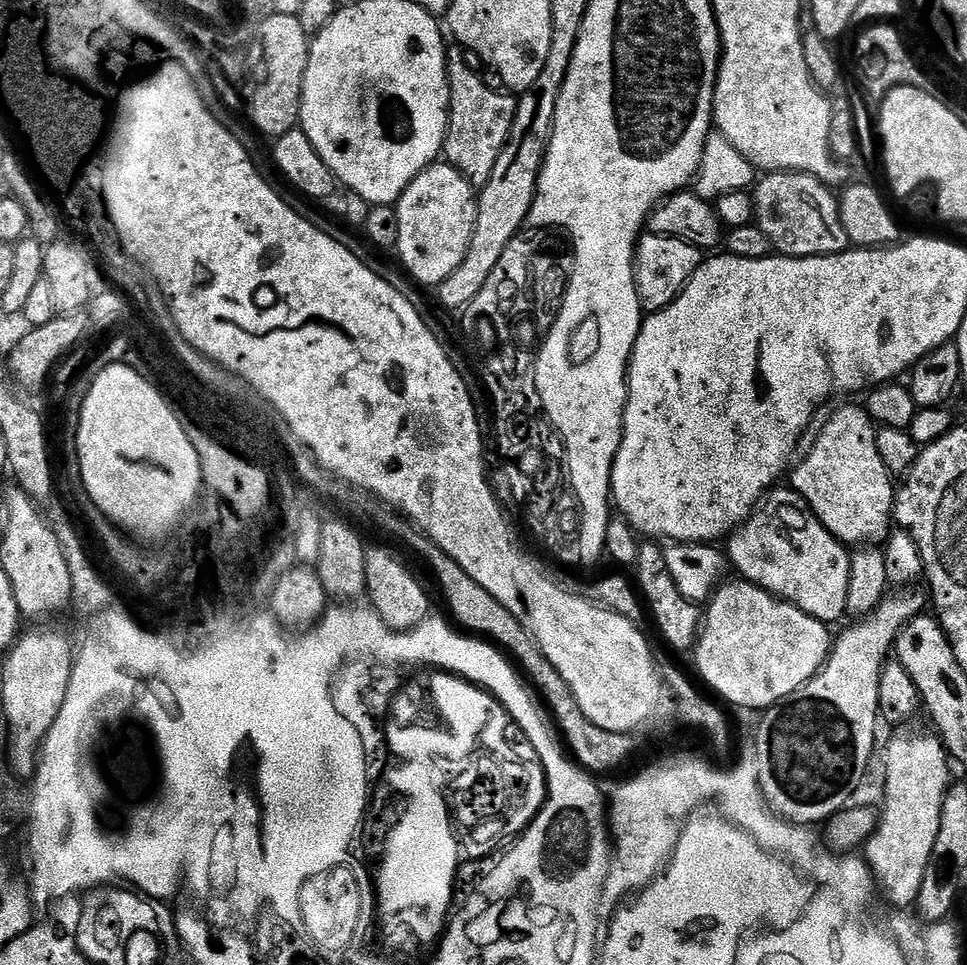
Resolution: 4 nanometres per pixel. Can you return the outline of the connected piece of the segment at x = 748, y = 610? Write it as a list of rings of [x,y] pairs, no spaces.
[[[743,578],[735,579],[736,580],[729,579],[727,582],[721,583],[720,587],[711,593],[710,599],[707,601],[706,611],[702,616],[700,635],[696,637],[696,646],[694,649],[696,668],[700,671],[701,678],[704,679],[726,703],[737,704],[740,708],[760,708],[759,710],[767,710],[771,708],[773,704],[777,704],[779,700],[785,700],[790,694],[799,692],[803,684],[810,682],[810,678],[818,675],[820,669],[824,667],[824,663],[826,663],[828,656],[832,652],[834,636],[833,633],[828,633],[831,632],[829,625],[822,623],[818,618],[814,618],[810,614],[798,610],[793,604],[787,604],[787,602],[780,599],[779,596],[770,595],[766,589],[760,588],[756,584],[750,584]]]

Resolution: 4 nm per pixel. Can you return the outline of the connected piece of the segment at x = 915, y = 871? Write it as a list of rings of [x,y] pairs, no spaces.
[[[904,732],[901,736],[894,737],[884,752],[884,809],[879,809],[875,832],[866,841],[866,859],[879,895],[893,909],[907,909],[915,905],[918,898],[923,874],[926,873],[930,854],[938,839],[943,800],[950,783],[948,764],[950,765],[948,750],[935,734],[927,736],[924,732]]]

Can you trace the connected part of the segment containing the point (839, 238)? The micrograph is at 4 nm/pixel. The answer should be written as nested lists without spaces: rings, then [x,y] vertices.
[[[774,172],[763,177],[765,180],[755,185],[754,188],[754,223],[756,227],[762,230],[762,234],[766,234],[766,238],[770,238],[773,249],[781,256],[837,256],[840,252],[849,251],[848,235],[842,226],[842,218],[840,217],[840,206],[837,197],[832,197],[833,189],[820,181],[817,176],[807,176],[804,172]]]

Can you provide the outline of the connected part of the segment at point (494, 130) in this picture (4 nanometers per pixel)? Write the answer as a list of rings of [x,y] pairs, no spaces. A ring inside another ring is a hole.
[[[454,50],[448,52],[448,136],[444,139],[443,155],[477,190],[487,189],[492,182],[492,171],[499,155],[508,144],[518,103],[507,91],[495,92]]]

